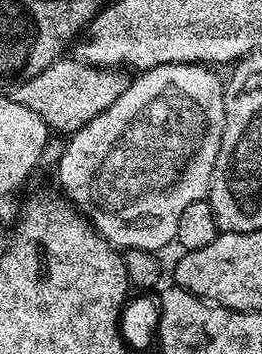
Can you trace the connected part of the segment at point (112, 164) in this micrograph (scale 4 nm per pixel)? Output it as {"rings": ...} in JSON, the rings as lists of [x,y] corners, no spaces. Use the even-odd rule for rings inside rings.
{"rings":[[[170,63],[169,65],[157,65],[150,71],[140,71],[134,76],[136,79],[132,78],[128,82],[125,93],[121,93],[121,97],[117,97],[117,101],[113,101],[113,105],[109,105],[109,109],[105,109],[97,117],[93,117],[93,121],[89,121],[68,138],[71,140],[68,141],[67,148],[64,149],[63,156],[59,159],[59,187],[68,195],[64,196],[76,208],[86,212],[92,227],[112,247],[116,249],[127,247],[128,252],[159,253],[162,247],[172,246],[175,243],[177,221],[181,221],[181,213],[185,213],[187,206],[193,205],[193,201],[208,198],[213,169],[217,165],[217,153],[221,149],[221,137],[225,129],[225,97],[223,96],[225,83],[222,78],[219,80],[211,71],[214,70],[210,66],[201,63]]]}

